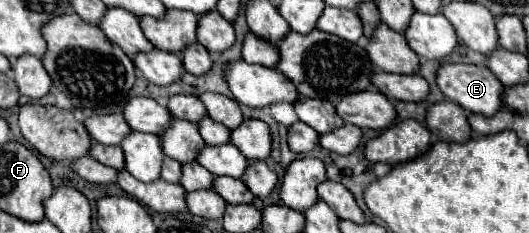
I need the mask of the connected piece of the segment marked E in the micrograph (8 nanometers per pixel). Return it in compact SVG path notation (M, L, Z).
M442 63L436 69L436 83L446 99L458 103L464 111L494 115L502 107L500 93L504 91L502 83L482 65L468 65L468 63Z

